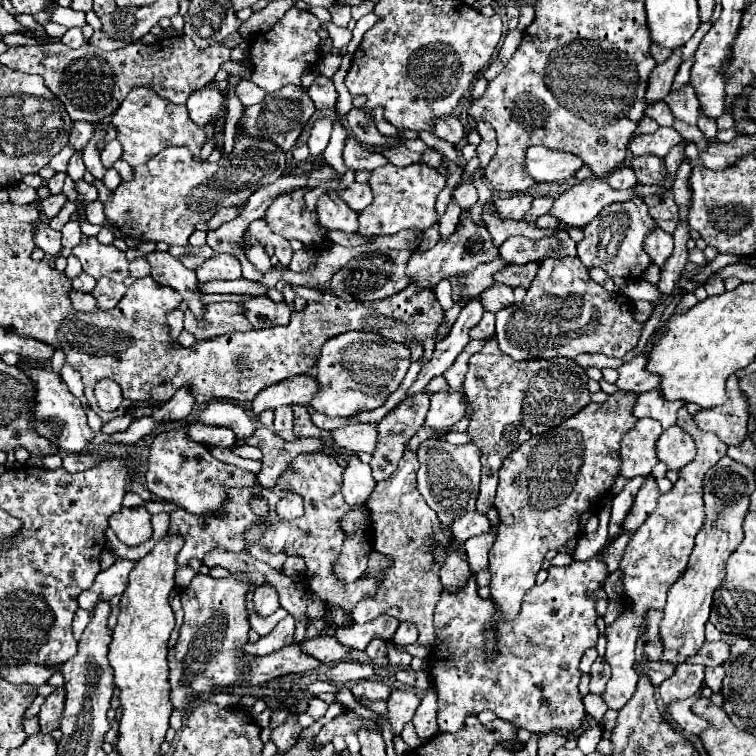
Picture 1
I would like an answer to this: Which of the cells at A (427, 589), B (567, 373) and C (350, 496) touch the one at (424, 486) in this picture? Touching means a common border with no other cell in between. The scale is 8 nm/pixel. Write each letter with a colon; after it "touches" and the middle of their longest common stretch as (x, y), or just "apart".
A: touches (424, 499)
B: touches (480, 473)
C: apart

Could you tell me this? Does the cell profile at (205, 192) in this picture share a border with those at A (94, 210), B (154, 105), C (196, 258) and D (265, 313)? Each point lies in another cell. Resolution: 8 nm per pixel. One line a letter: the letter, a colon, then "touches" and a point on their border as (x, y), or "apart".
A: touches (104, 211)
B: touches (162, 150)
C: touches (178, 245)
D: apart

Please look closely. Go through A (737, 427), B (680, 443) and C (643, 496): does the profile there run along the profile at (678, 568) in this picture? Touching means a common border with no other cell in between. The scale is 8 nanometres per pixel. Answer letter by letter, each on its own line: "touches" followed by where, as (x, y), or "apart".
A: touches (708, 431)
B: touches (692, 440)
C: touches (650, 514)

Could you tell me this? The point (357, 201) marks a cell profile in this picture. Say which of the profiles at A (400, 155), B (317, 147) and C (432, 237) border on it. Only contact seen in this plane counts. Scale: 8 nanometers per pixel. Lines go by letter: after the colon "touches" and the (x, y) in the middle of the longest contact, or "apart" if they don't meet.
A: apart
B: apart
C: apart

